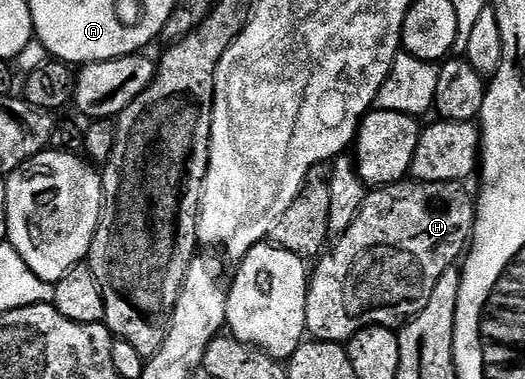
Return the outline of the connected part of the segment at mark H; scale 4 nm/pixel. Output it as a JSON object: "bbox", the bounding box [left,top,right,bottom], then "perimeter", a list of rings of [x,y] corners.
{"bbox":[306,180,476,344],"perimeter":[[[403,180],[367,193],[356,220],[352,220],[349,228],[337,235],[335,242],[338,243],[335,246],[333,243],[317,259],[318,267],[315,270],[313,267],[309,275],[310,290],[306,294],[309,337],[320,342],[346,344],[365,326],[394,328],[403,320],[415,318],[428,300],[432,300],[432,288],[436,288],[440,276],[444,276],[444,272],[448,272],[448,268],[463,257],[471,241],[476,202],[464,187],[457,182]]]}

